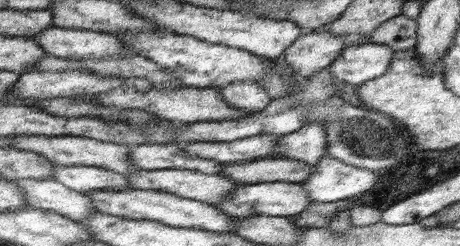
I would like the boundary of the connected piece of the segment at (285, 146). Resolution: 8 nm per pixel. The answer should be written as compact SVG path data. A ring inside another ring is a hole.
M312 121L302 126L300 130L281 137L277 147L276 157L290 160L300 160L309 164L319 162L327 155L328 140L326 125L320 121Z

